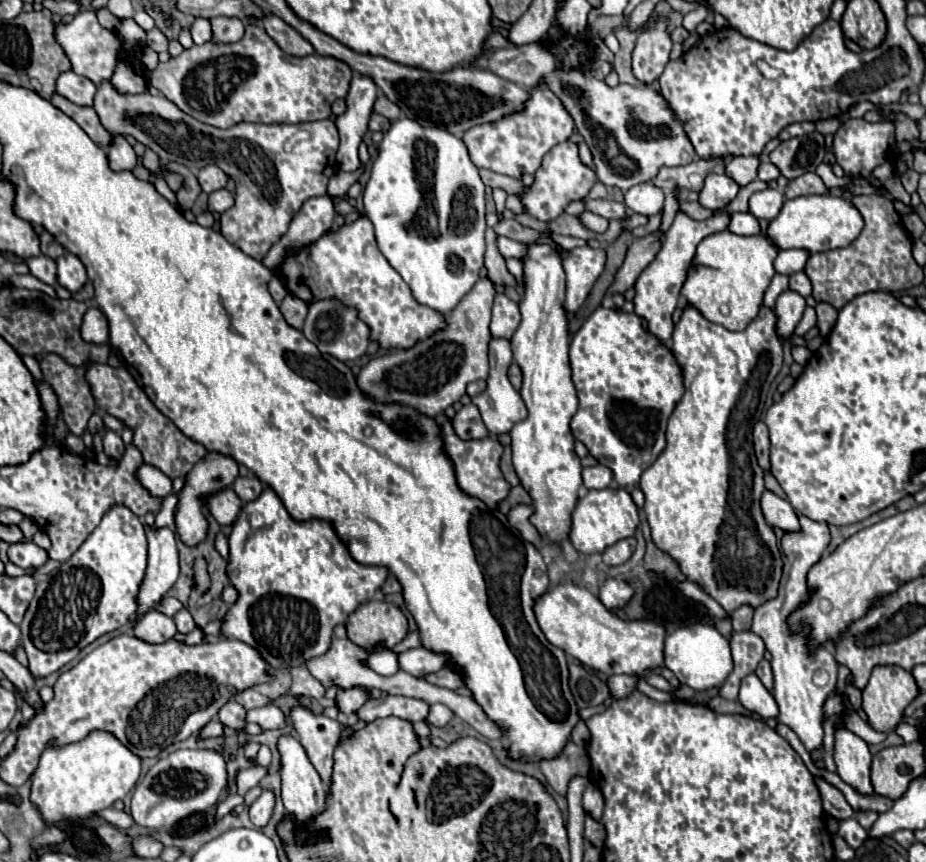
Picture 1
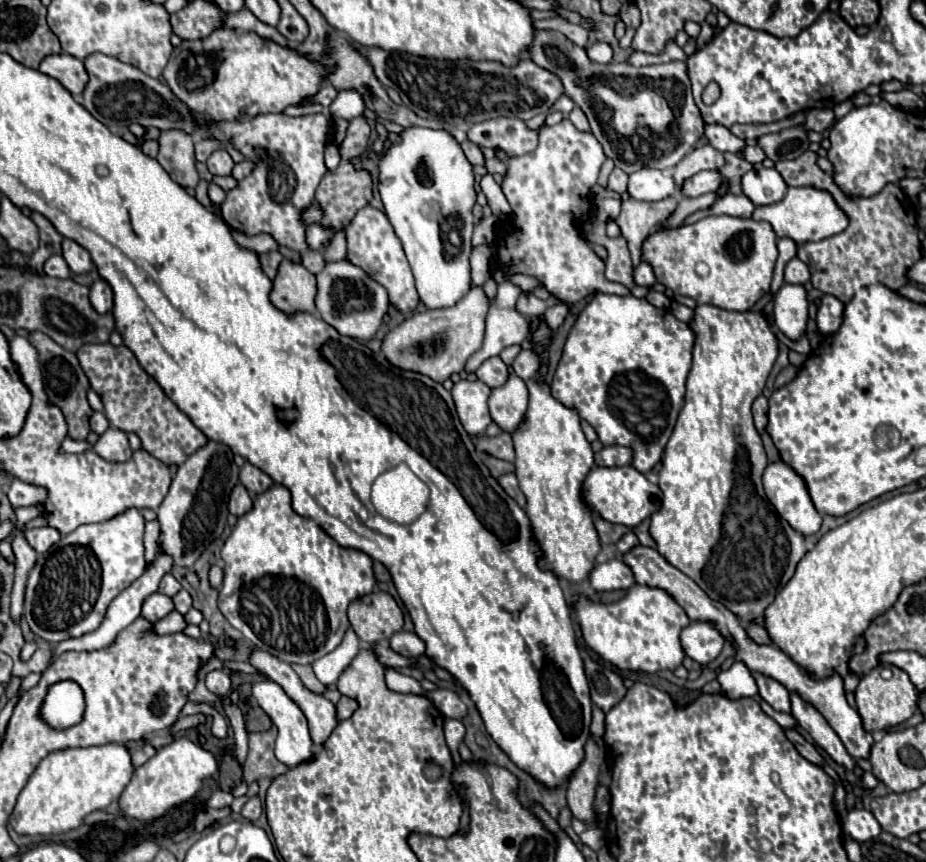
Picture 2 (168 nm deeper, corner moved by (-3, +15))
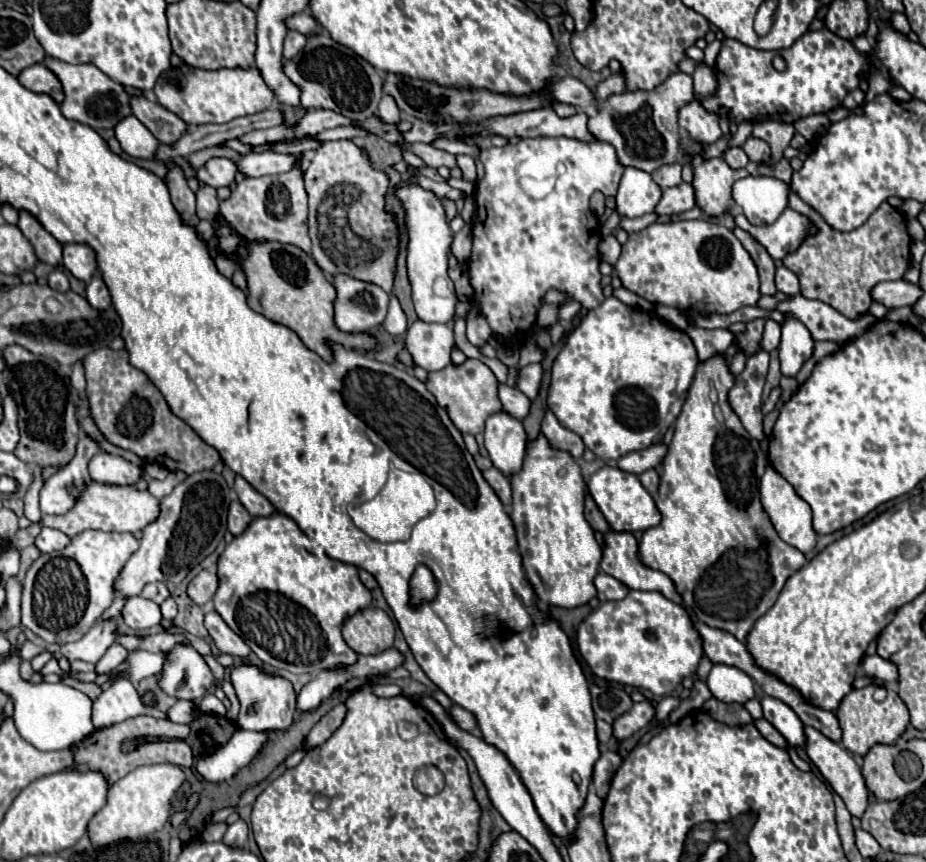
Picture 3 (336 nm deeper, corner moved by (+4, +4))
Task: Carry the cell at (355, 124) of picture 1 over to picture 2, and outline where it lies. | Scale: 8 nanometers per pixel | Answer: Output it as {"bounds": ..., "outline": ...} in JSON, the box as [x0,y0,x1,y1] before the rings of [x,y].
{"bounds":[329,90,365,120],"outline":[[[341,90],[337,94],[337,98],[333,100],[333,104],[329,106],[331,116],[333,118],[343,118],[343,120],[353,120],[357,116],[363,116],[365,112],[365,104],[363,104],[363,96],[359,96],[359,92],[355,90]]]}

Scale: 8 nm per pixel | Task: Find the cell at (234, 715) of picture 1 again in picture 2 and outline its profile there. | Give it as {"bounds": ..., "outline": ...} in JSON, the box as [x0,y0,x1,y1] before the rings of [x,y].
{"bounds":[207,672,231,698],"outline":[[[209,672],[207,674],[207,688],[219,698],[227,698],[231,692],[231,678],[225,672]]]}

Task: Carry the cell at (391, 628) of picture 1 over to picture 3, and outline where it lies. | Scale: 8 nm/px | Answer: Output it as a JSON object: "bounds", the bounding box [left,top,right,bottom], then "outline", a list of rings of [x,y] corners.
{"bounds":[342,607,394,655],"outline":[[[366,607],[344,623],[342,637],[356,653],[378,655],[392,647],[394,623],[382,609]]]}

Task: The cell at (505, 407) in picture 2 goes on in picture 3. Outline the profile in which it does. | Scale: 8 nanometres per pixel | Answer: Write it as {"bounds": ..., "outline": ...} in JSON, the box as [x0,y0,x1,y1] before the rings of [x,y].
{"bounds":[484,411,526,479],"outline":[[[504,411],[490,415],[486,421],[484,445],[492,465],[504,471],[508,479],[520,471],[526,455],[526,431],[518,419]]]}

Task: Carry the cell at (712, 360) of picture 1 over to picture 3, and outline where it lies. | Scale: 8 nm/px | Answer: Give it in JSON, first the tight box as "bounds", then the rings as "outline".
{"bounds":[638,355,806,643],"outline":[[[722,355],[698,365],[682,413],[676,419],[676,431],[668,447],[668,455],[662,463],[664,473],[660,477],[660,491],[656,497],[662,521],[644,531],[638,543],[638,555],[646,567],[662,571],[672,579],[682,597],[682,605],[688,607],[700,623],[728,631],[744,643],[756,619],[774,605],[788,577],[794,575],[806,559],[796,547],[780,539],[768,513],[760,507],[760,477],[764,475],[768,459],[760,449],[760,443],[746,433],[728,405],[728,391],[732,385],[734,377],[730,375]]]}

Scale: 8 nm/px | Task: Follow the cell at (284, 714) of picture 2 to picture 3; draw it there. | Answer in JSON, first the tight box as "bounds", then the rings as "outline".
{"bounds":[230,661,296,731],"outline":[[[242,661],[242,663],[238,663],[230,669],[230,681],[232,681],[232,685],[236,689],[236,695],[238,695],[238,701],[240,701],[240,713],[238,713],[238,719],[236,719],[236,725],[240,729],[282,731],[282,729],[292,725],[296,691],[286,677],[274,675],[260,665]]]}

